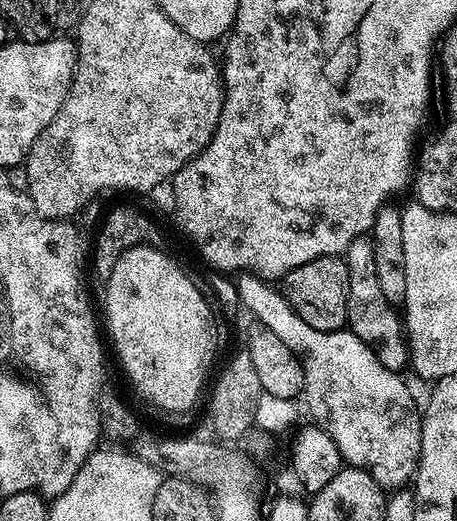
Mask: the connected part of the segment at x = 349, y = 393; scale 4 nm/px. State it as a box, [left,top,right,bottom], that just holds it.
[236,272,422,491]

